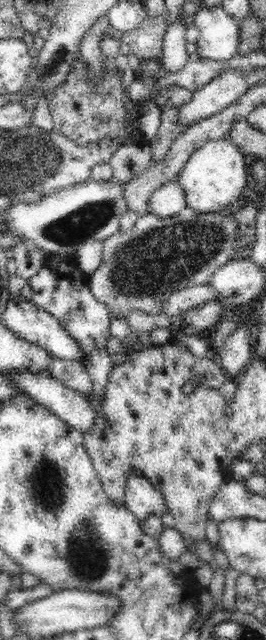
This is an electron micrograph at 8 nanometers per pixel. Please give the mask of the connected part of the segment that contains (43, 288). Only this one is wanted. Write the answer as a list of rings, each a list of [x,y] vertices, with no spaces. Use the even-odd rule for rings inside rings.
[[[54,253],[50,257],[45,257],[37,274],[27,281],[32,290],[28,300],[32,300],[37,306],[52,314],[67,329],[67,332],[71,333],[71,337],[77,339],[77,344],[81,345],[88,359],[83,367],[93,383],[93,399],[95,402],[101,400],[107,376],[114,367],[106,347],[111,336],[109,333],[111,318],[108,308],[94,298],[88,279],[79,269],[77,261],[73,256],[65,253]]]

